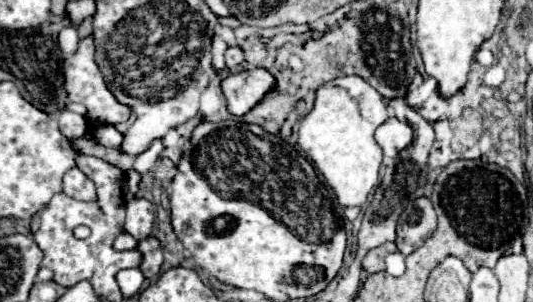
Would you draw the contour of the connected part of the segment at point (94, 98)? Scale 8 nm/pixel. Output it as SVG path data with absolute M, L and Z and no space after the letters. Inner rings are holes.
M87 37L87 39L81 39L79 43L79 49L69 55L65 61L63 61L63 89L67 93L67 97L71 101L77 101L77 103L83 103L87 107L87 115L85 119L93 125L93 127L101 127L101 125L115 125L115 123L121 123L121 121L127 121L129 115L131 115L131 107L119 103L113 93L107 89L105 85L105 79L101 75L101 69L99 65L95 63L95 45L93 45L93 37Z

